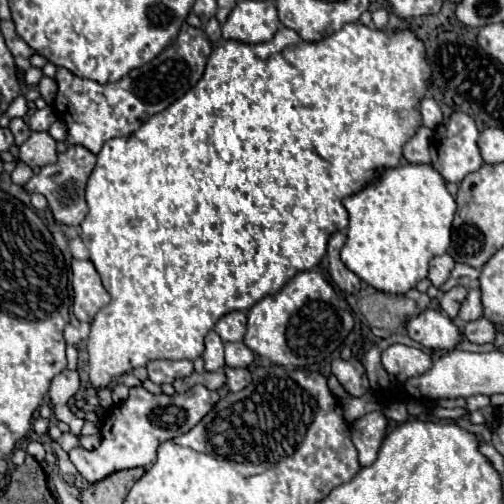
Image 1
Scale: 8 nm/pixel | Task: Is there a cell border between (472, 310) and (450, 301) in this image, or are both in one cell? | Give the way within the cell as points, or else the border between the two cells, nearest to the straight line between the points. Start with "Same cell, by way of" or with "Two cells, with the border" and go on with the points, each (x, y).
Two cells, with the border (457, 320), (458, 312), (460, 311), (461, 305), (464, 303), (464, 300), (466, 299), (466, 296), (468, 295), (469, 291)

